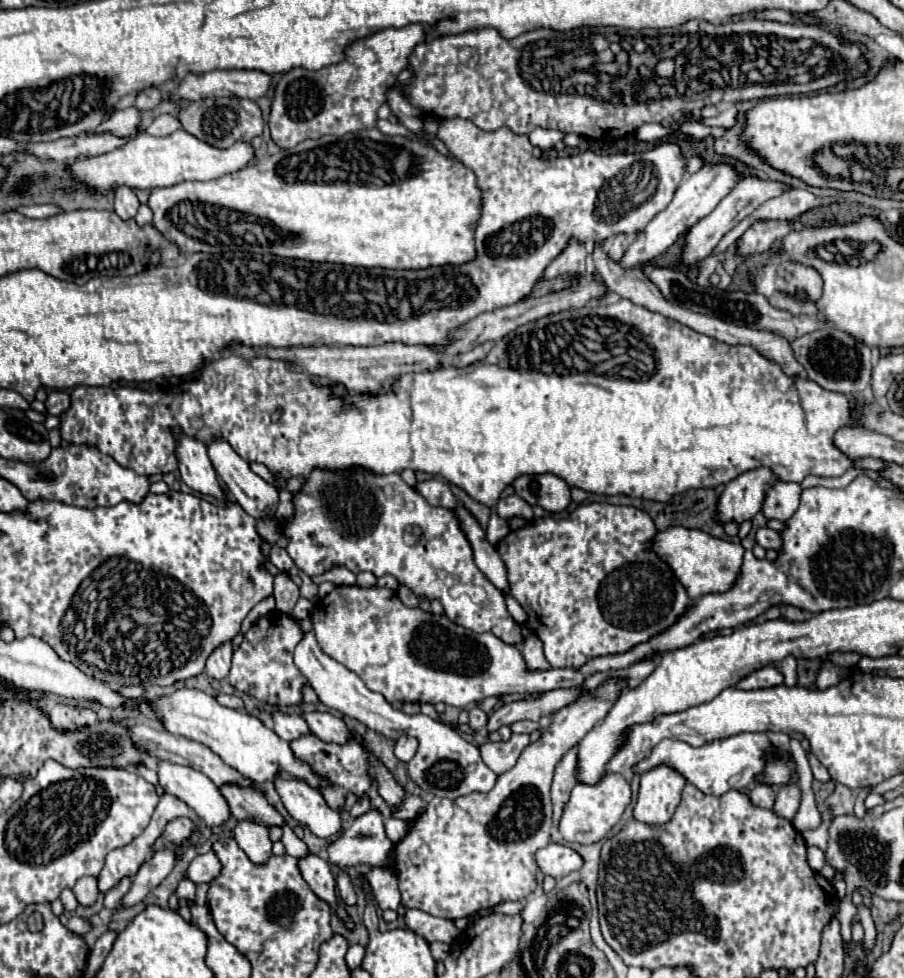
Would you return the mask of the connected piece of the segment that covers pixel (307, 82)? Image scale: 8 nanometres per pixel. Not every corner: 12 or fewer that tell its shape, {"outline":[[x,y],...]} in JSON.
{"outline":[[427,26],[385,28],[275,86],[281,148],[373,128]]}

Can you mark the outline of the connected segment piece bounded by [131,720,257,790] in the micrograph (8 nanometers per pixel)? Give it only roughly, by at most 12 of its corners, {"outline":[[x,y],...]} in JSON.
{"outline":[[137,720],[133,742],[149,756],[195,768],[217,786],[257,788],[207,746]]}

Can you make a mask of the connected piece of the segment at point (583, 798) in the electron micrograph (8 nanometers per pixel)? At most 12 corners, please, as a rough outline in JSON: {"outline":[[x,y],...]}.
{"outline":[[615,772],[597,786],[575,784],[559,832],[595,844],[631,804]]}

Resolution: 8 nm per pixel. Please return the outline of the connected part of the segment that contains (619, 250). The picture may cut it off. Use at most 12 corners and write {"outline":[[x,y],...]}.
{"outline":[[619,234],[605,246],[607,256],[619,262],[629,246],[629,236]]}

